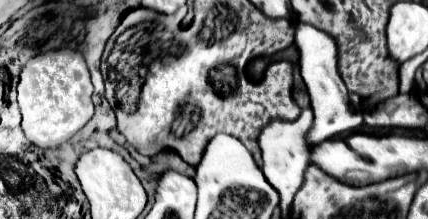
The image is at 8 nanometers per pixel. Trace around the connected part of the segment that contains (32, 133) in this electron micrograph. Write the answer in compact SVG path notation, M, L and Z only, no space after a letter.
M51 50L31 58L17 86L19 110L23 114L23 132L27 140L39 148L51 148L67 142L79 132L93 116L93 84L81 52L77 50Z

